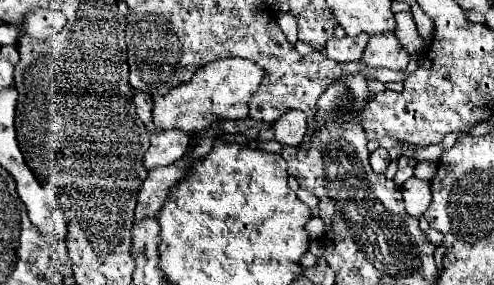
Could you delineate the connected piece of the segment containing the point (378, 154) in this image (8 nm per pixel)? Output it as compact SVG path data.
M377 149L375 153L371 153L371 169L375 173L383 173L389 163L391 163L391 157L385 149Z

